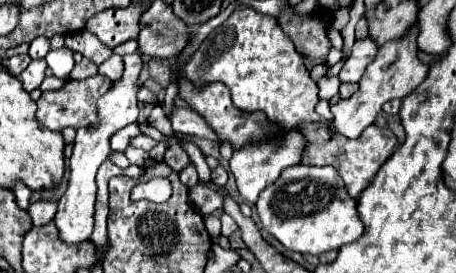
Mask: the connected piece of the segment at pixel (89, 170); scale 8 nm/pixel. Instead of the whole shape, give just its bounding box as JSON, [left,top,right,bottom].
[55,51,145,245]

